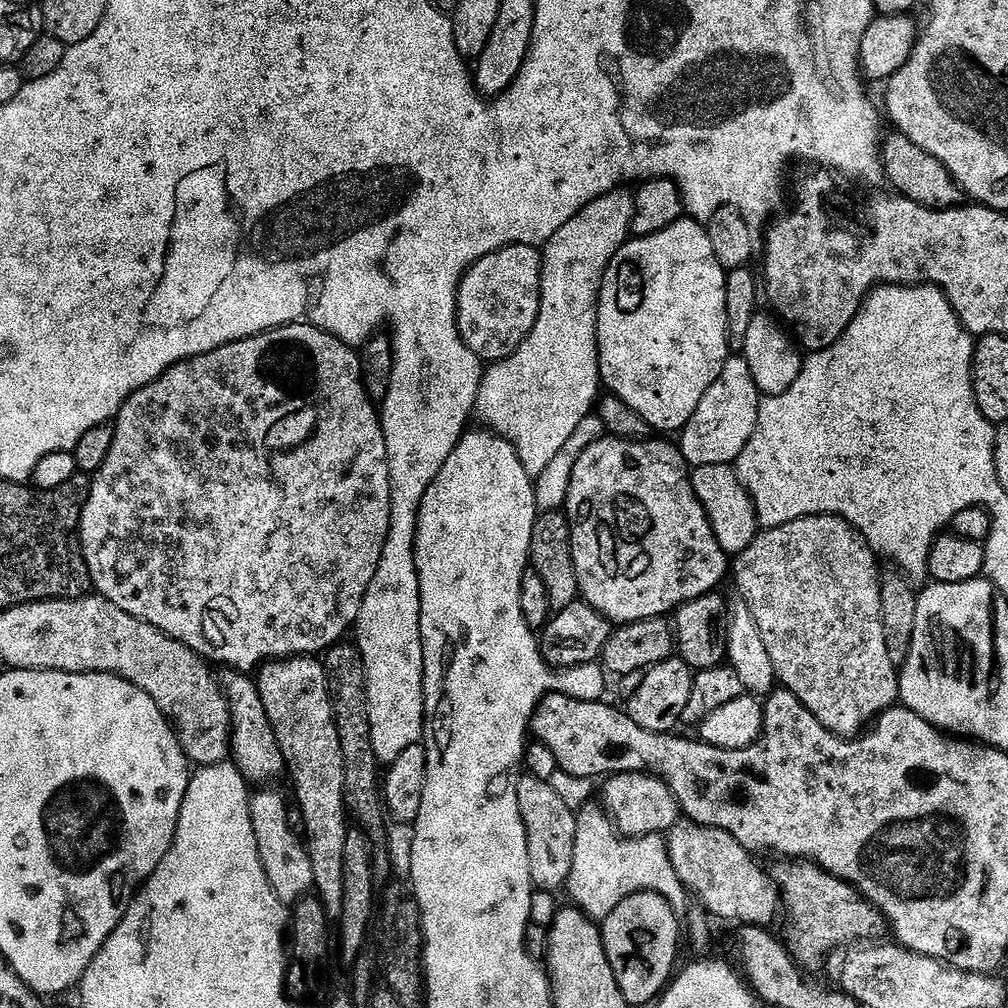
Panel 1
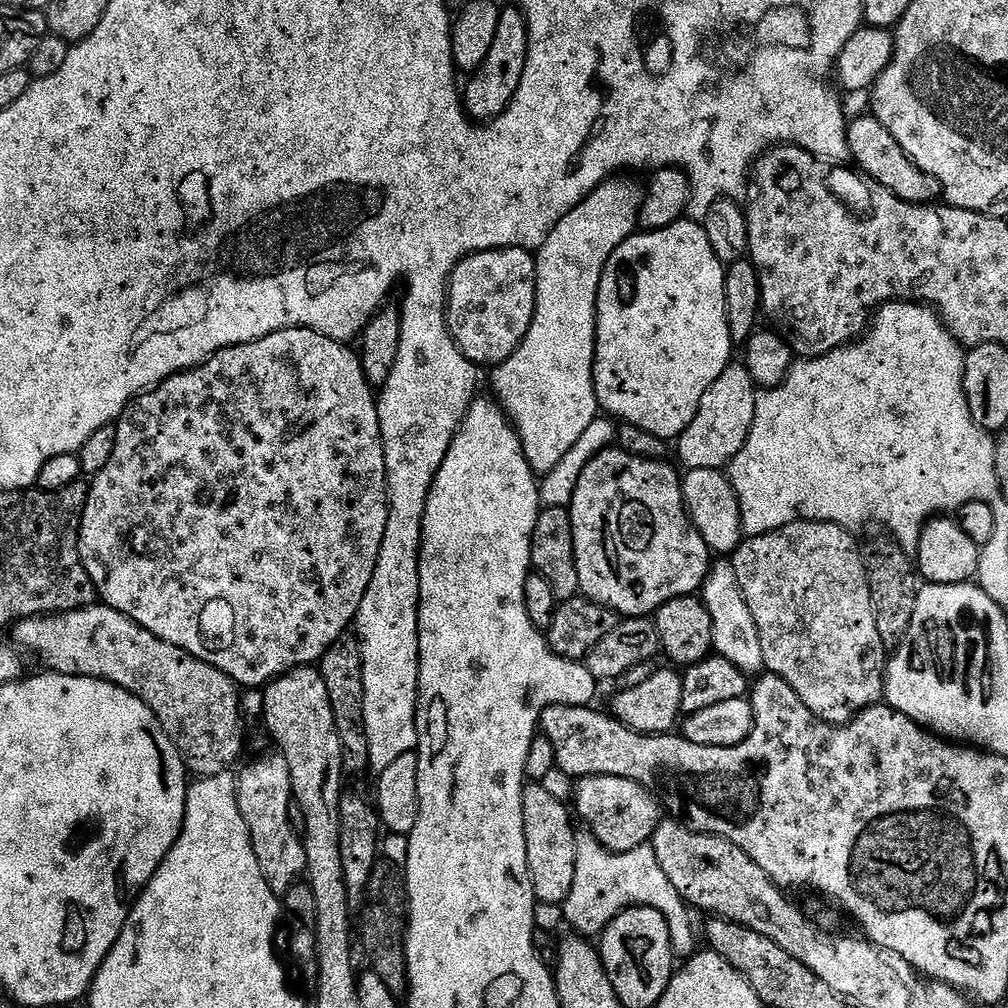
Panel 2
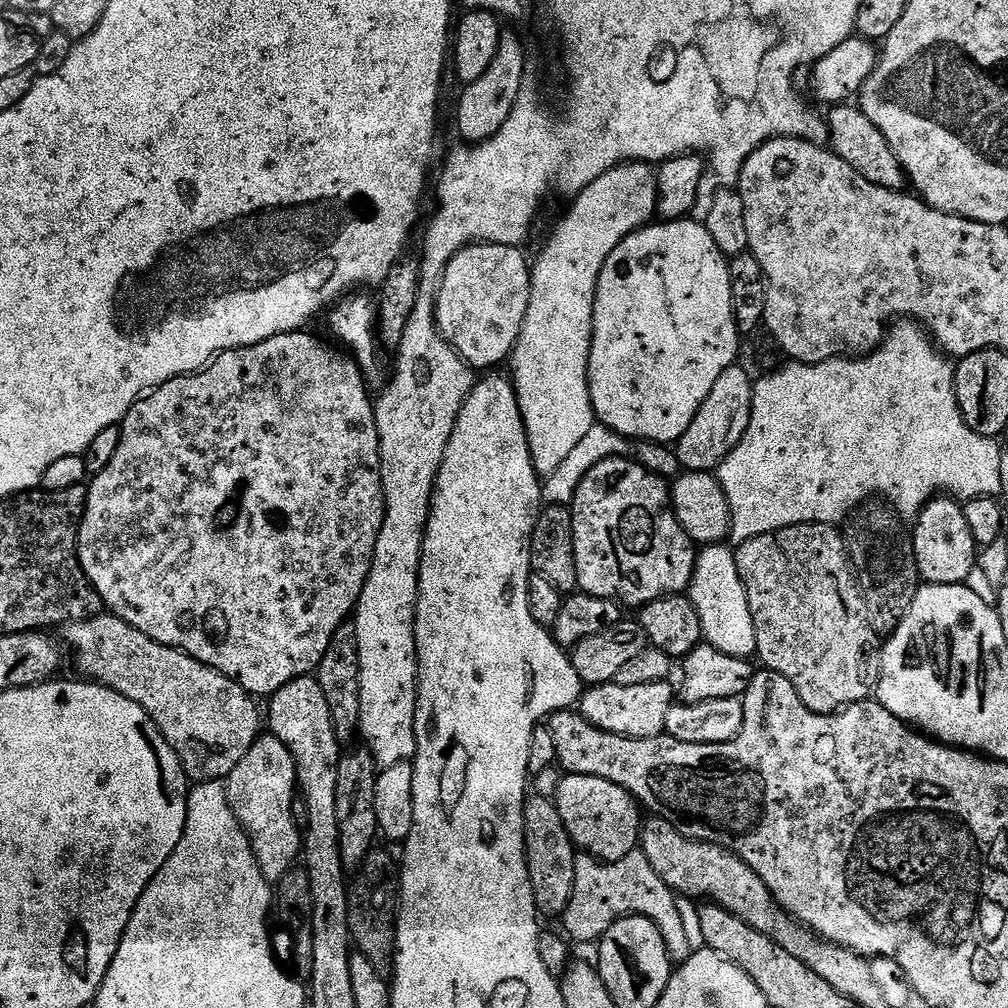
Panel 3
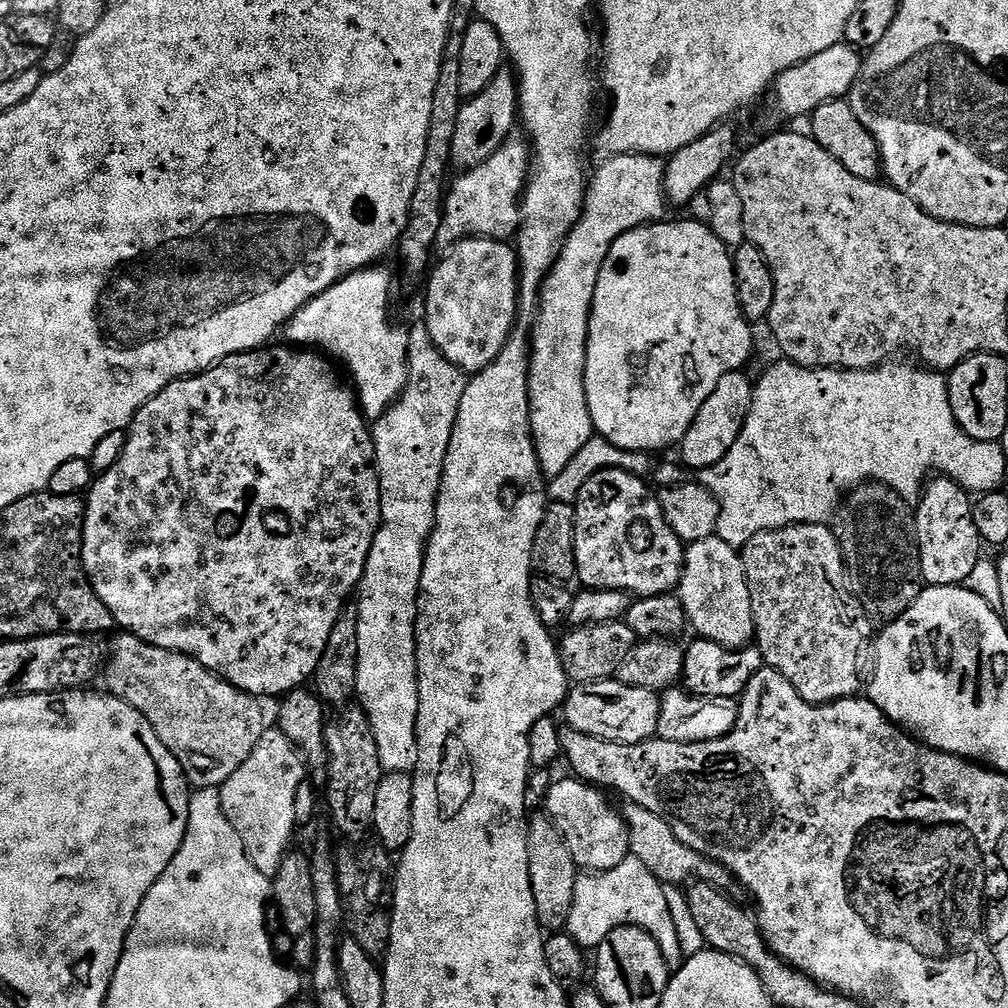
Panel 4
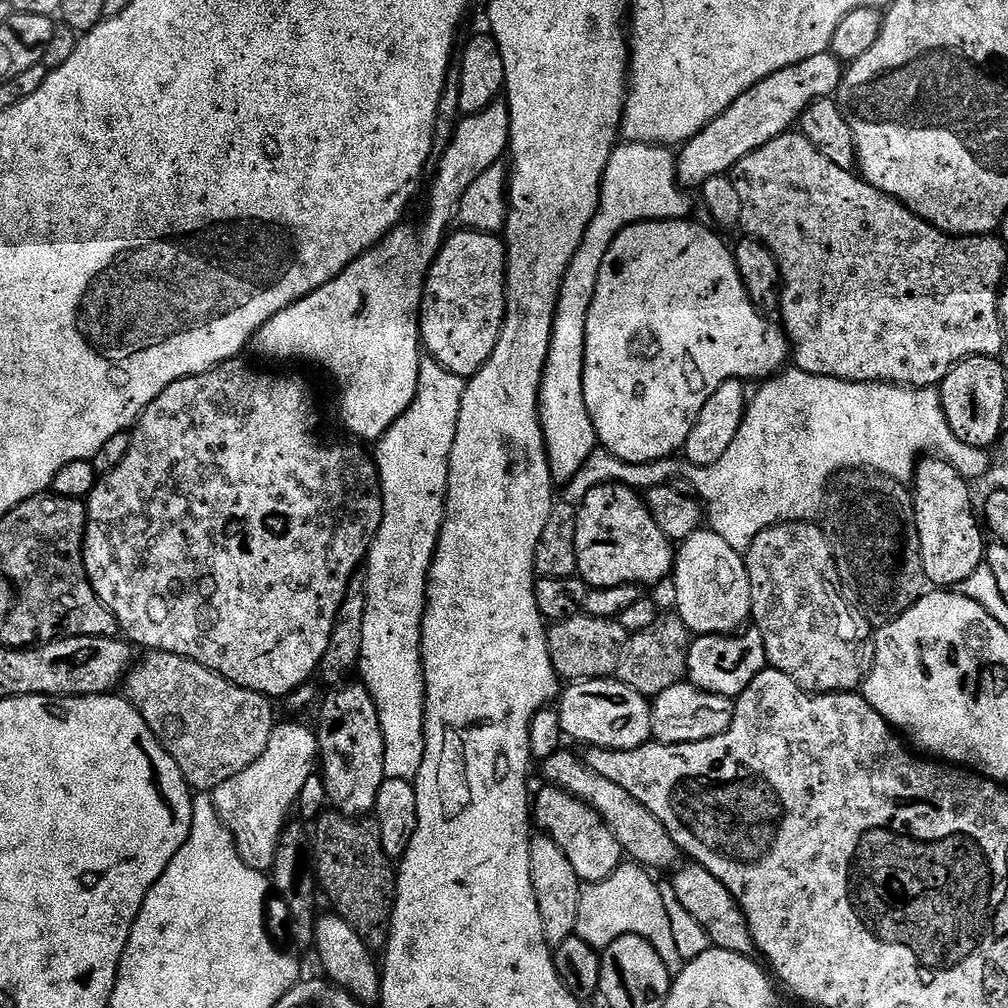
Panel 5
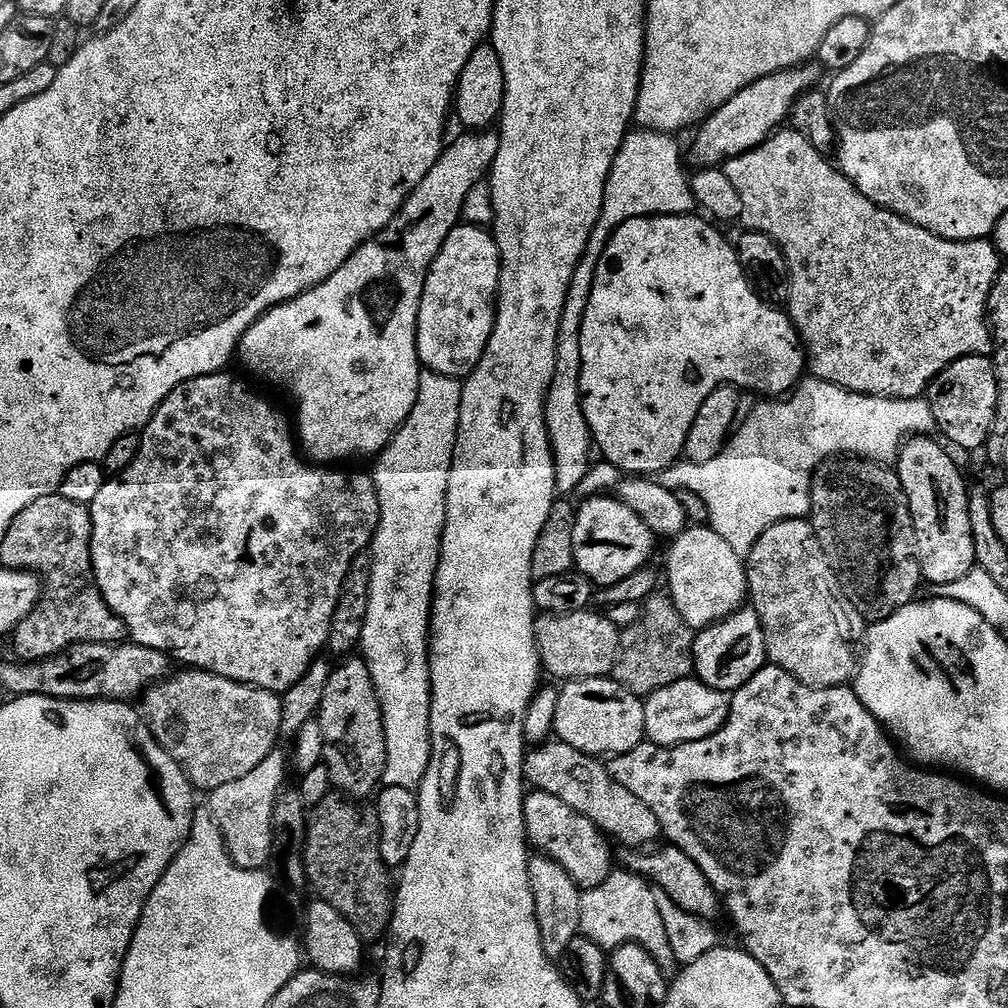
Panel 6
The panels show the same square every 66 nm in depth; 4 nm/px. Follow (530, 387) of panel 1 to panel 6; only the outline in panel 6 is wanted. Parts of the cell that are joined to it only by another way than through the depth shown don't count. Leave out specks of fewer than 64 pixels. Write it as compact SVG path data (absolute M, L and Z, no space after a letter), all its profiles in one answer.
M648 129L629 131L611 167L607 180L606 198L598 226L590 234L590 242L584 251L578 270L570 282L570 294L566 294L566 306L562 314L558 354L554 366L554 378L548 391L548 401L544 407L544 417L548 427L548 437L552 443L556 491L561 497L571 497L578 490L578 482L586 478L594 463L594 441L592 431L584 417L584 407L580 401L580 375L582 374L582 318L586 306L590 306L590 290L594 290L594 274L598 262L610 242L610 238L626 222L643 216L686 216L697 211L698 205L692 193L691 179L682 166L677 140L669 133Z

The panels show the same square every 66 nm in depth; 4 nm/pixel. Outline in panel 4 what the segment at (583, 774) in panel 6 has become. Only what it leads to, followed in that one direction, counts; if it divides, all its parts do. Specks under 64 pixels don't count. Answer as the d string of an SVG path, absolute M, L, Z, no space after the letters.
M625 803L622 808L624 823L628 826L628 837L630 838L629 853L654 874L660 883L687 885L689 882L699 882L702 884L712 884L718 889L728 890L733 887L734 881L731 874L722 867L721 864L715 864L713 860L708 860L698 850L690 850L678 838L674 838L674 830L670 830L670 822L658 818L658 814L646 810L646 806Z

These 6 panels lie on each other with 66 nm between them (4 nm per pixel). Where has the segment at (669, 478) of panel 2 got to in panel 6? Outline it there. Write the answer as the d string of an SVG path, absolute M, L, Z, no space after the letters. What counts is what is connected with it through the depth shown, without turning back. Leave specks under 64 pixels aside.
M615 495L591 496L576 508L574 522L574 558L575 567L586 578L590 578L593 585L608 588L614 582L622 582L622 578L630 578L634 570L649 567L652 551L658 544L658 538Z

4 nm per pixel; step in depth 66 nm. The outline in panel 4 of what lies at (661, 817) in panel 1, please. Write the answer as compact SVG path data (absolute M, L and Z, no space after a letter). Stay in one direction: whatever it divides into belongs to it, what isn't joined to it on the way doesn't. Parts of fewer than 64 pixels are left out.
M579 778L572 780L557 779L548 788L548 793L543 797L543 811L554 822L558 834L566 842L566 850L574 858L577 869L585 873L605 872L614 870L618 862L629 856L628 826L619 811L612 809L612 804L607 800L601 789L584 783Z

